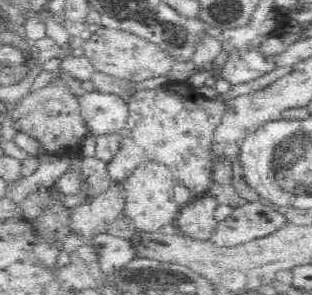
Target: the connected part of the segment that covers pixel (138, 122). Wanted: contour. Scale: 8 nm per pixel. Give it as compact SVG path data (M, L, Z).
M169 82L157 87L157 89L145 89L145 91L133 92L126 100L128 103L128 117L122 128L121 149L108 161L108 172L115 182L123 182L133 169L141 161L159 161L166 165L172 172L177 183L186 186L194 193L194 197L200 197L209 183L212 181L211 154L209 149L213 145L213 133L223 113L225 113L224 102L216 99L206 98L186 82Z

